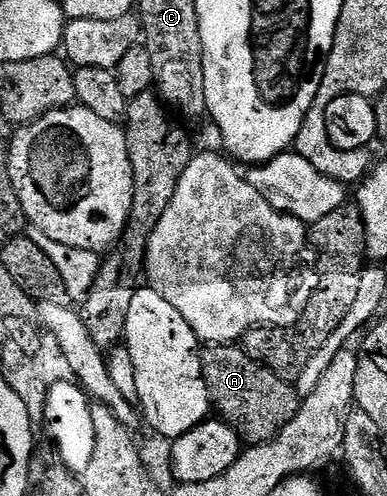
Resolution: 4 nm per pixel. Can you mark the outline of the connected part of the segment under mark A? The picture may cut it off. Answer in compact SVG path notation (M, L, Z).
M234 343L210 345L201 350L202 378L210 396L213 412L229 425L247 446L258 445L261 441L270 441L296 415L300 398L297 388L291 382L277 377L270 369L265 369L259 361L253 361L246 350Z

